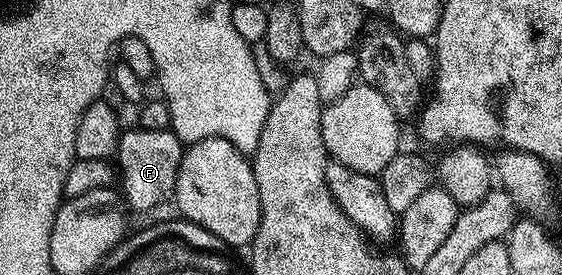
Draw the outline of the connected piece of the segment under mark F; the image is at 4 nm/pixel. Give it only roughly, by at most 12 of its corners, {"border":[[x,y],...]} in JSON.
{"border":[[125,129],[114,162],[123,201],[152,210],[176,189],[185,143]]}

